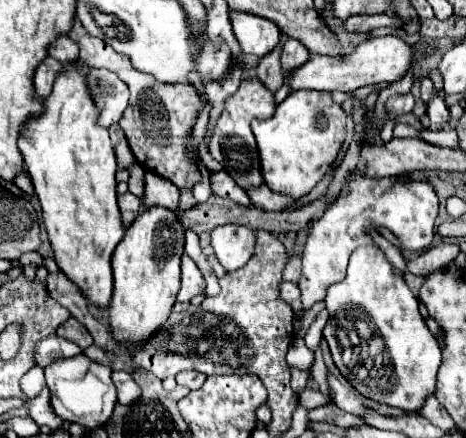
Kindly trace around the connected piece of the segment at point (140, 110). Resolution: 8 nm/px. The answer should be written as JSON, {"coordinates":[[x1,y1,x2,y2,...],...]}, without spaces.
{"coordinates":[[77,18,67,36,77,42,83,64,107,68,115,72,129,86,131,100,127,110,123,112,123,118,119,120,119,126,123,128,137,162,145,170,155,172,161,178,167,178,177,188,193,188,201,180,201,172,197,170,195,164,191,164,185,158,183,142,191,126,195,126,199,112,205,108,205,100,197,94,197,90,191,84,181,84,181,82,177,82,175,86,167,86,167,82,155,82,151,74,135,70,129,58,123,58,123,54,111,50,111,46,107,46,107,42,103,42,101,38,87,34,87,30,83,30,83,24]]}

